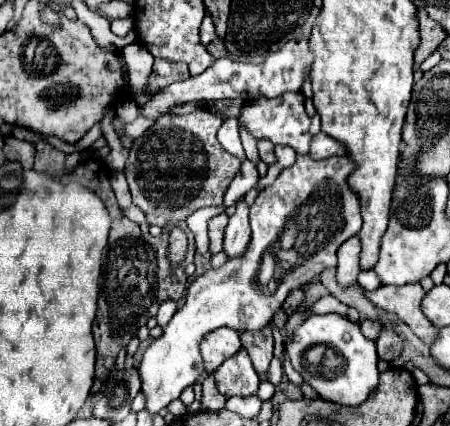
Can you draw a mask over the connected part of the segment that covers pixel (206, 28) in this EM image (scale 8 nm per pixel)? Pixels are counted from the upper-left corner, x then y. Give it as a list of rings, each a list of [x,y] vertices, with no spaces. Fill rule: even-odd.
[[[205,16],[203,24],[201,24],[201,44],[209,46],[213,40],[217,40],[217,32],[215,32],[215,26],[213,26],[211,18]]]

